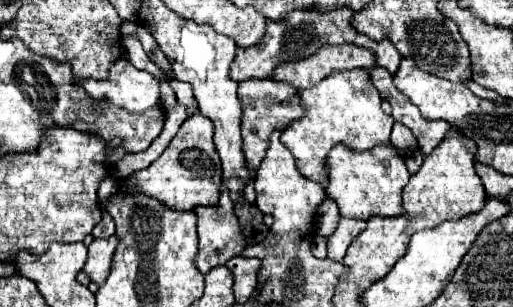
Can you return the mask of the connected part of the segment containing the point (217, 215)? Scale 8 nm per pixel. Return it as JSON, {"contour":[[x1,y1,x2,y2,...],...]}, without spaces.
{"contour":[[222,190,218,206,198,206,194,212,198,216,198,252,194,264,202,274,210,272,216,266,226,264,228,258,238,256,246,248,246,240,240,232,240,224,234,214,234,202,230,200,228,190]]}

